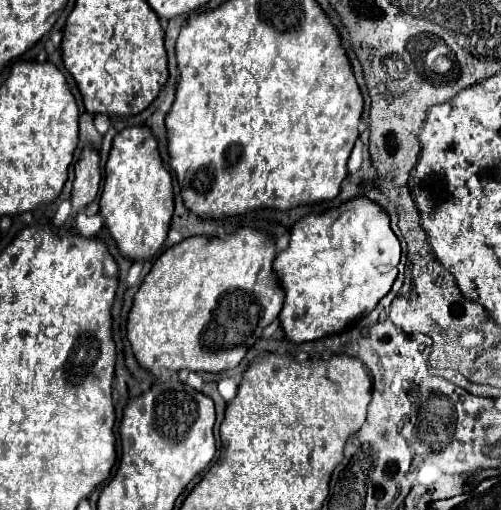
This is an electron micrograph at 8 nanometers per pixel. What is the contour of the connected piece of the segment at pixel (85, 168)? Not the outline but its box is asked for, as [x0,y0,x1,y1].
[71,145,99,217]

